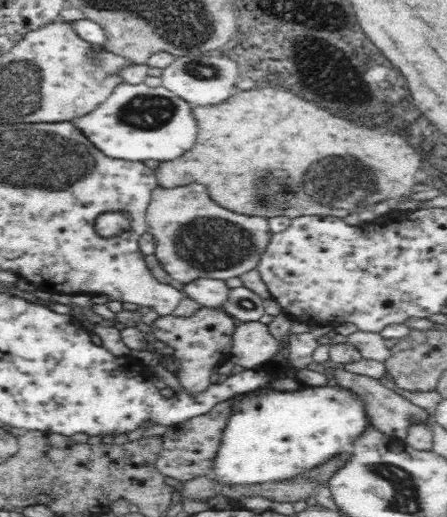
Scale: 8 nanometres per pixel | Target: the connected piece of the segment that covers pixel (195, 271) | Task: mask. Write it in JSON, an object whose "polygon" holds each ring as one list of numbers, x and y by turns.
{"polygon":[[196,183,196,185,172,187,172,189,157,185,148,199,150,201,146,205,145,220,147,232,155,240,154,254,162,264,164,271,168,271,168,275,172,275,172,279,182,283,183,286,202,277,225,281,230,277,240,277,243,273,256,268,273,234,267,218,230,213,228,209,216,205,210,199,206,185]]}

